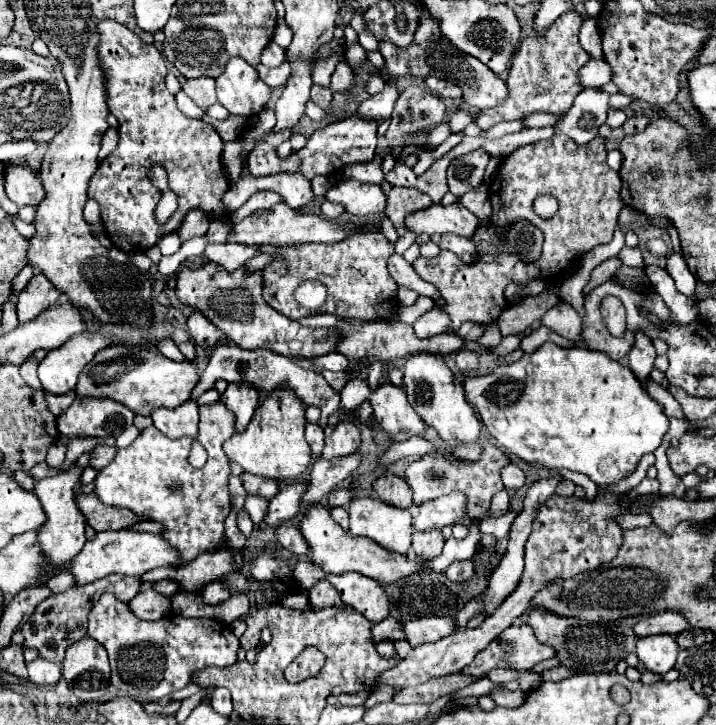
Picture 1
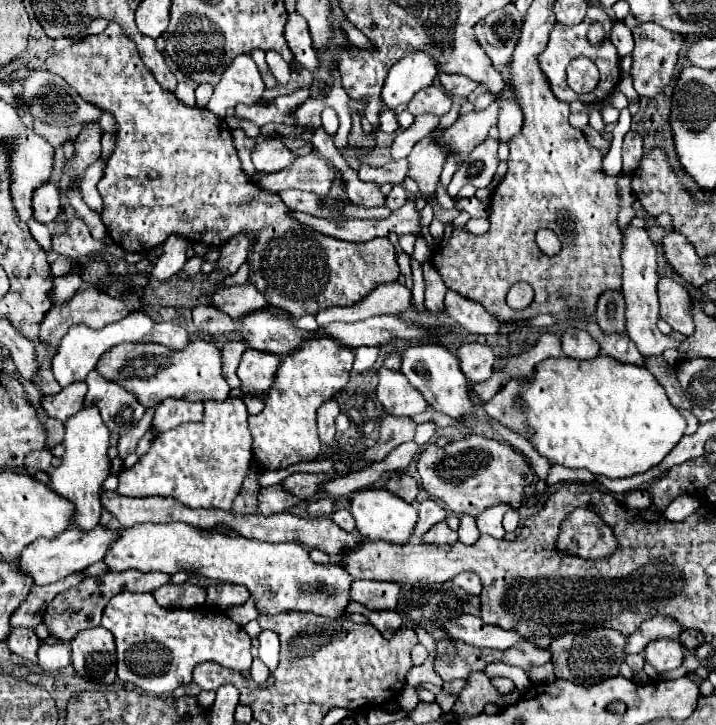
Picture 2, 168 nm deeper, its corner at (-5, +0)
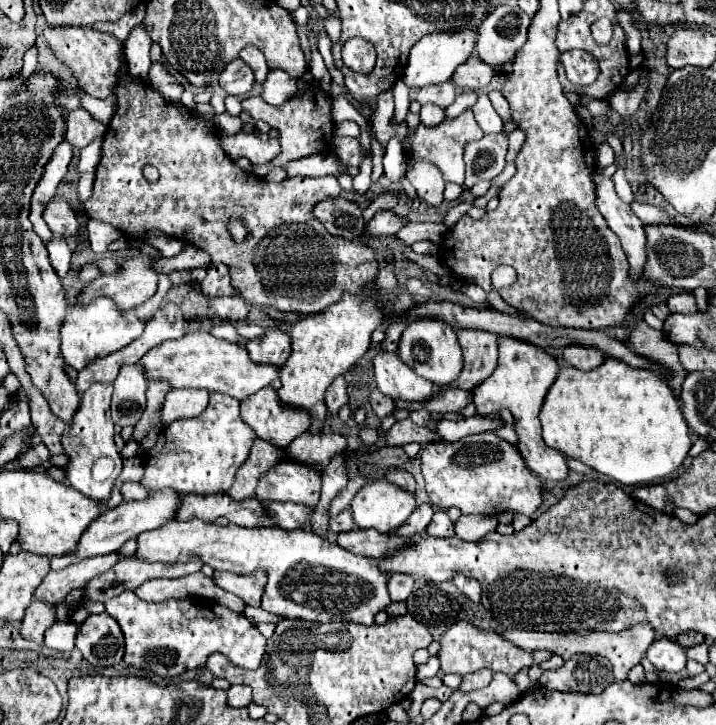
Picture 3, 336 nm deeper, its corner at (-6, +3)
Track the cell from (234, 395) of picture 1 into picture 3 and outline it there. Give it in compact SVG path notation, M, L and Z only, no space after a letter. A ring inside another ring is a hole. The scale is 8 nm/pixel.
M272 329L262 337L250 339L246 343L246 347L248 347L252 361L258 361L258 363L284 365L286 359L290 357L290 353L292 353L290 335L280 331L280 329Z

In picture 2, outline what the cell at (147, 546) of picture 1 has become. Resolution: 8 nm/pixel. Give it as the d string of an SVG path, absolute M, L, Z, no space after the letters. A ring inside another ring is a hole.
M183 522L169 524L135 524L119 530L117 540L109 546L103 562L109 572L193 572L213 580L243 584L251 592L261 614L279 614L285 610L309 610L321 616L339 618L349 604L349 584L353 578L339 566L321 566L311 562L309 550L297 542L259 542L249 538L231 538L197 530Z

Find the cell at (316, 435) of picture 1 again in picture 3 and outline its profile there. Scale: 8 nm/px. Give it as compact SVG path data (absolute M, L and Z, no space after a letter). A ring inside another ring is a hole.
M336 377L330 387L326 389L326 407L330 413L338 413L342 405L348 403L348 393L346 393L346 381L344 377Z

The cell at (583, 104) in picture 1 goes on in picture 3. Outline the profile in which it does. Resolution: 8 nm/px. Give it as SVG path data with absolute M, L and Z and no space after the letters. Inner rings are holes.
M602 143L598 147L598 165L600 167L608 167L608 165L614 165L614 163L616 163L616 157L614 157L612 147L606 145L606 143Z

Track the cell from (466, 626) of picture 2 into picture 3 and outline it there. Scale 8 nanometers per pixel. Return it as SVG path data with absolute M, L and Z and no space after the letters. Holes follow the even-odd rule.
M634 625L626 631L620 633L604 633L604 631L594 631L588 635L570 635L570 633L538 633L538 631L518 631L518 629L508 629L500 633L502 637L506 637L508 641L516 641L518 647L526 649L526 651L536 651L536 649L546 649L552 651L556 655L560 655L564 661L568 661L572 655L576 653L590 653L590 655L602 655L606 657L612 667L614 667L614 675L616 681L624 681L628 679L628 671L640 663L640 659L644 657L646 649L650 647L650 643L656 639L656 633L648 627L648 625Z

